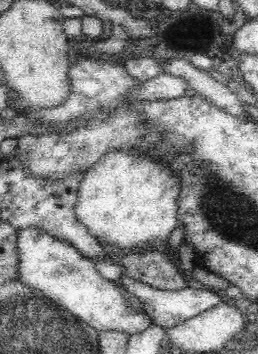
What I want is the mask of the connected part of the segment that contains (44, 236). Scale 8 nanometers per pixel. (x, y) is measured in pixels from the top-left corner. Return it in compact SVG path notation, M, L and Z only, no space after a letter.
M28 227L18 232L16 249L20 282L40 291L99 334L122 331L130 337L140 335L153 325L146 311L130 309L116 283L104 279L96 271L94 262L82 256L69 242L58 240L41 228Z

